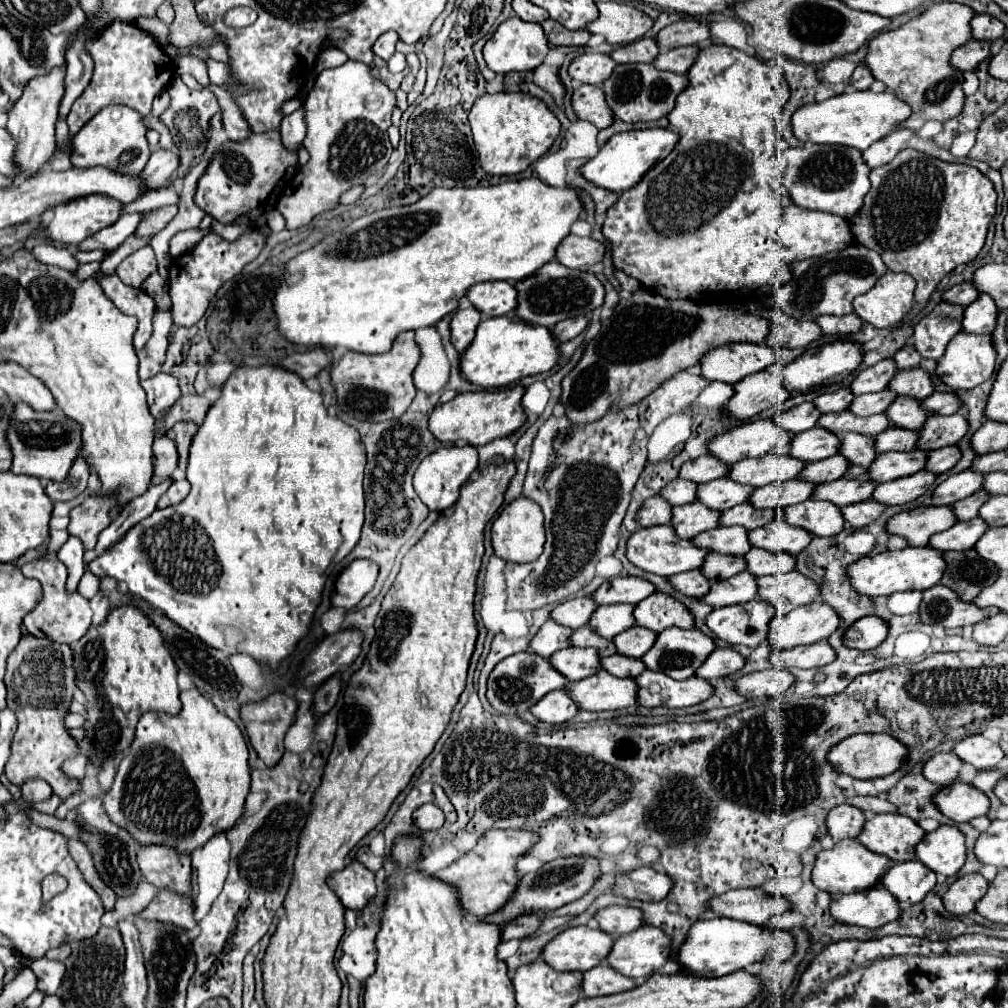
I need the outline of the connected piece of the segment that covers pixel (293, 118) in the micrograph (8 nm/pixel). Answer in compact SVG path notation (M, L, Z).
M303 106L283 118L281 136L287 148L301 148L301 142L305 138L305 108Z

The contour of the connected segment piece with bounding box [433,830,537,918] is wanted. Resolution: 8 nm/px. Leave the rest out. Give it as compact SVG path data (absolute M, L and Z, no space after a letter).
M489 830L481 836L477 846L469 854L461 856L451 866L435 872L433 878L455 886L459 904L469 918L485 918L499 910L507 902L509 894L515 890L515 862L525 854L525 850L531 848L535 840L535 834L527 830Z

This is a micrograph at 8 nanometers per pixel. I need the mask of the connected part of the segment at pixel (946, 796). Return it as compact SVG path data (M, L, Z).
M953 782L937 790L937 794L933 794L933 804L953 822L969 822L971 818L985 816L989 810L989 798L963 782Z

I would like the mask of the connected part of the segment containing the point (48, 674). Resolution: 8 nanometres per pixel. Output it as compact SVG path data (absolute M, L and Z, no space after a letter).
M25 634L13 654L9 654L5 672L5 686L9 690L7 706L17 716L17 732L11 744L11 756L5 766L5 776L17 786L23 784L27 778L43 778L61 798L81 794L81 782L69 778L61 770L69 754L79 752L79 744L65 726L65 716L77 690L73 654L75 652L69 644L53 644L47 638Z

